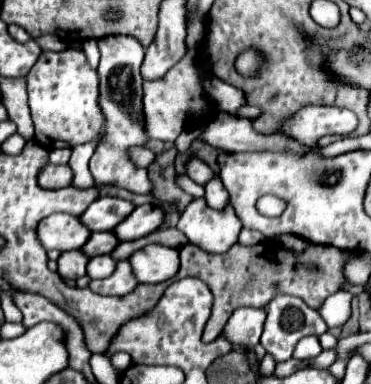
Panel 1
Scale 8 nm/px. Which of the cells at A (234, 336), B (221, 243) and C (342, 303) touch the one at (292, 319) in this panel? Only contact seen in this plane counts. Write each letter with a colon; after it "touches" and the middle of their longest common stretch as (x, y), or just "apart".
A: touches (263, 325)
B: apart
C: touches (324, 320)

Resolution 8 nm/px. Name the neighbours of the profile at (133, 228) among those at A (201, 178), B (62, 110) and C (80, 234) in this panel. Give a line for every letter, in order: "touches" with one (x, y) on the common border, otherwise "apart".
A: apart
B: apart
C: apart

